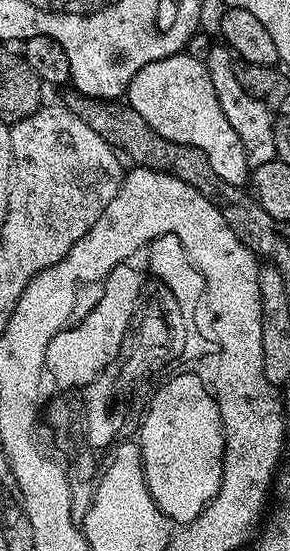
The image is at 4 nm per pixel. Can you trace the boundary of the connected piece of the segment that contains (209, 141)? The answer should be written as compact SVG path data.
M182 52L139 68L129 85L127 104L139 112L139 116L159 132L159 136L175 140L175 144L199 148L199 152L211 160L211 168L215 168L227 184L244 187L248 183L251 167L247 164L247 152L243 152L239 135L235 128L231 128L227 116L223 116L223 108L219 108L219 96L215 96L204 62Z

